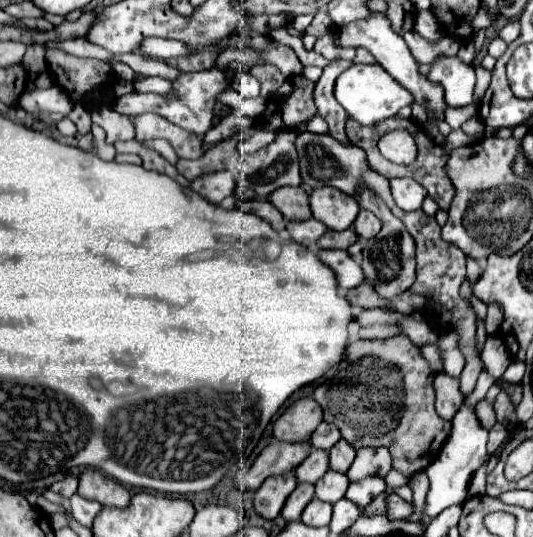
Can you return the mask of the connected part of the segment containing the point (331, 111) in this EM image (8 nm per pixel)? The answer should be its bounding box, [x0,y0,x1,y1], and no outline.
[315,59,351,145]

